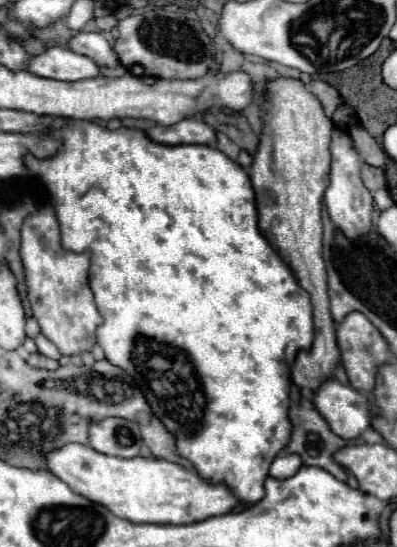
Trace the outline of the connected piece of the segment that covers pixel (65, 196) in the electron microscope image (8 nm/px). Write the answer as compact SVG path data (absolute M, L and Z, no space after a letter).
M67 119L59 129L47 133L49 139L57 141L57 153L53 157L37 159L27 153L23 157L25 167L39 177L41 185L47 191L47 197L53 201L55 215L61 227L61 245L69 251L89 251L89 287L95 295L103 323L97 327L97 343L103 347L107 361L125 369L135 381L143 383L143 393L153 409L153 413L163 421L167 431L177 439L179 455L187 457L201 479L213 485L229 487L235 497L245 505L255 505L263 499L265 489L263 481L267 479L269 465L285 449L291 437L289 411L289 385L291 385L291 361L299 349L311 347L313 337L313 311L307 291L303 291L293 275L293 271L283 263L283 259L271 249L265 237L257 231L257 209L255 193L251 181L239 163L231 161L223 151L209 145L163 145L151 141L145 131L133 127L119 127L109 131L107 127L97 125L95 121Z

